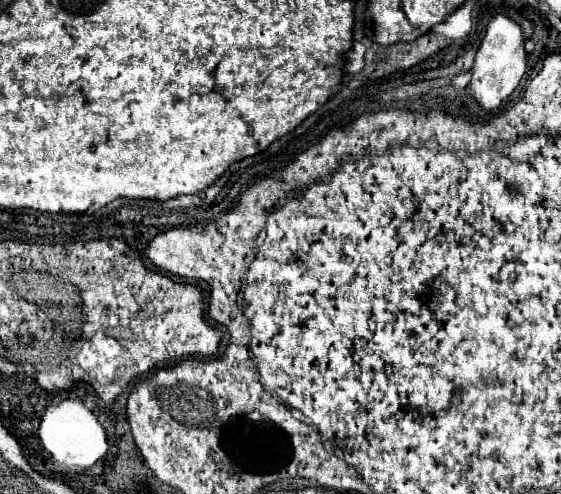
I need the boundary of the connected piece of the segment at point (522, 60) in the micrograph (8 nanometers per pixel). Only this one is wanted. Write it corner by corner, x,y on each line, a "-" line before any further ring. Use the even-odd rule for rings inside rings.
496,15
486,27
486,35
474,59
472,79
468,83
470,95
484,111
492,111
502,103
502,99
506,99
516,89
524,71
526,71
526,51
524,51
522,29
512,19

